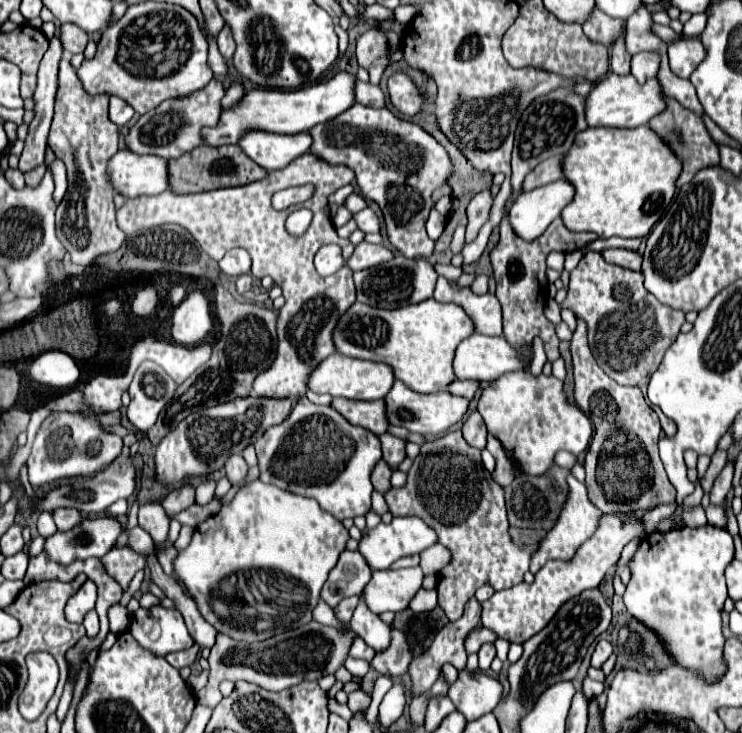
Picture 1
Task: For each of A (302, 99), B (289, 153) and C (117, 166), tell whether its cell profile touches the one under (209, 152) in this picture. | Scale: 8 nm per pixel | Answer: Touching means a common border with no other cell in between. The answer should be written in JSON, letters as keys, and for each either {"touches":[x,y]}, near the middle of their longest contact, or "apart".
{"A":{"touches":[220,145]},"B":{"touches":[252,159]},"C":{"touches":[168,175]}}

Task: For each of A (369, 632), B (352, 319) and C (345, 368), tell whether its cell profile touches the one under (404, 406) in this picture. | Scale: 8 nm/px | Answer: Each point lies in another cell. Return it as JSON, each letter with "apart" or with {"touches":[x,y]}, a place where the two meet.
{"A":"apart","B":{"touches":[419,391]},"C":{"touches":[390,389]}}

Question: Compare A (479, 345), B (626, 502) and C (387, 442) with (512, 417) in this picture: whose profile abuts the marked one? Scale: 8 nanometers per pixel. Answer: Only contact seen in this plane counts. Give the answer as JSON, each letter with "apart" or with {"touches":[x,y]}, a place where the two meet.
{"A":{"touches":[507,373]},"B":{"touches":[590,421]},"C":"apart"}

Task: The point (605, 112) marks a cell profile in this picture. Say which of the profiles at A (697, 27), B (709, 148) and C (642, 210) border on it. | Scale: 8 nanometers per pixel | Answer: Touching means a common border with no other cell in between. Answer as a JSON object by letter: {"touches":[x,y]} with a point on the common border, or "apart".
{"A":"apart","B":{"touches":[659,113]},"C":{"touches":[618,127]}}

